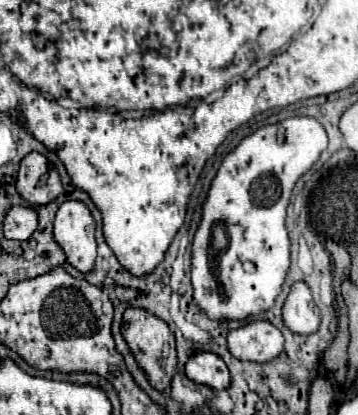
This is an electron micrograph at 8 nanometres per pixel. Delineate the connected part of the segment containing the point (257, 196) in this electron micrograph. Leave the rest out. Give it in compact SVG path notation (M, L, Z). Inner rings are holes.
M294 116L280 124L258 128L246 136L234 152L230 152L216 178L212 180L208 198L202 208L202 222L192 244L192 288L194 304L210 320L246 320L274 306L282 292L282 284L290 270L290 240L286 232L286 208L298 178L312 168L328 146L328 136L316 118Z

